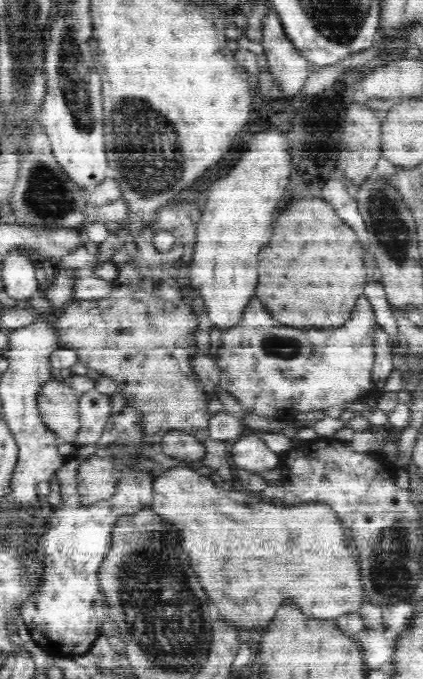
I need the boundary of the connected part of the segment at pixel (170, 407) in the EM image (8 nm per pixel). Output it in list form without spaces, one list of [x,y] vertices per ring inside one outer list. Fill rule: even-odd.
[[[180,204],[162,209],[160,217],[158,222],[147,226],[145,232],[133,240],[138,248],[137,255],[129,263],[117,265],[117,277],[113,281],[118,290],[114,290],[114,294],[92,301],[70,300],[60,309],[57,326],[60,326],[61,346],[75,348],[80,363],[113,377],[118,392],[125,394],[127,401],[136,402],[149,416],[146,427],[149,428],[153,448],[144,473],[154,471],[163,475],[175,468],[190,467],[196,471],[208,466],[224,479],[226,486],[232,487],[234,479],[228,464],[231,455],[229,443],[209,436],[207,391],[190,366],[193,331],[198,328],[198,322],[181,300],[178,290],[180,286],[190,286],[188,272],[167,269],[174,262],[186,266],[194,248],[201,211],[190,204]],[[161,230],[172,233],[175,238],[167,252],[158,251],[152,243],[154,234]],[[172,432],[196,438],[204,446],[204,456],[198,461],[184,462],[165,454],[162,446],[164,438]]]

